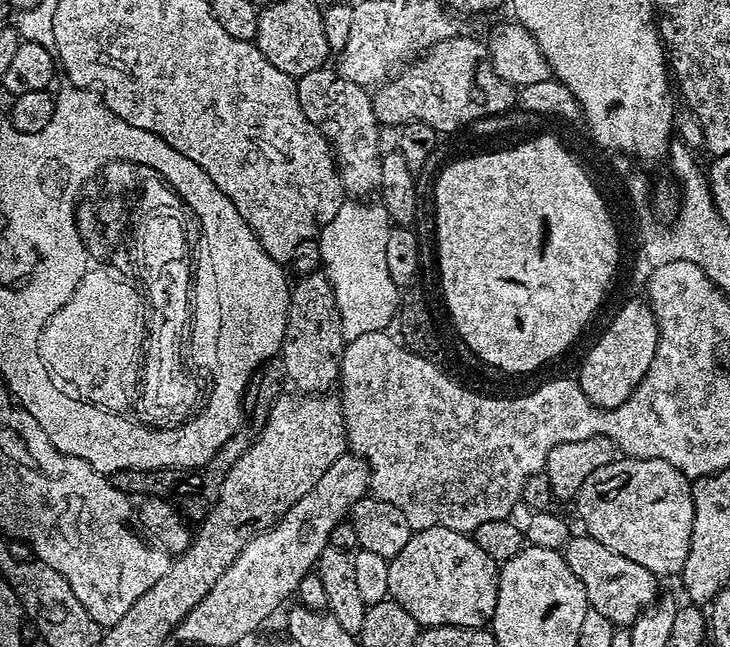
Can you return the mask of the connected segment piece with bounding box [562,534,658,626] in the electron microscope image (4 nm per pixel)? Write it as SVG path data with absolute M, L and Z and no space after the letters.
M569 535L562 555L566 566L576 575L578 582L582 582L589 608L598 610L598 614L606 614L606 618L610 618L614 626L630 626L653 599L652 591L658 584L658 577L646 570L646 566L638 566L636 562L614 554L614 550L606 550L606 546L602 546L602 542L598 542L593 536L579 535Z

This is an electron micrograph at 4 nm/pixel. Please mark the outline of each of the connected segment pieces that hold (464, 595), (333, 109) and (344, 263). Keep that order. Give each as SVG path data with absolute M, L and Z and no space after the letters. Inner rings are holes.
M422 528L413 531L412 537L406 542L406 546L402 546L402 550L398 550L395 558L388 561L388 574L388 596L396 600L398 606L402 606L402 610L406 610L406 614L410 614L410 618L414 618L424 628L482 628L491 625L494 606L498 602L500 568L498 567L497 561L490 558L490 554L485 554L484 551L472 541L471 535L455 532L449 528Z
M325 66L310 70L308 74L302 74L296 80L296 93L298 102L302 106L302 114L312 124L319 126L320 132L328 140L328 147L332 149L332 155L338 165L340 173L340 187L349 197L368 198L380 187L380 148L381 125L378 123L372 109L372 97L363 84L355 84L340 76L335 67Z
M346 200L317 235L322 271L334 290L340 329L346 342L361 334L383 331L391 325L400 297L400 289L390 278L386 263L386 238L391 227L388 212L382 206ZM366 209L368 216L364 216L364 252L356 252L356 212Z

